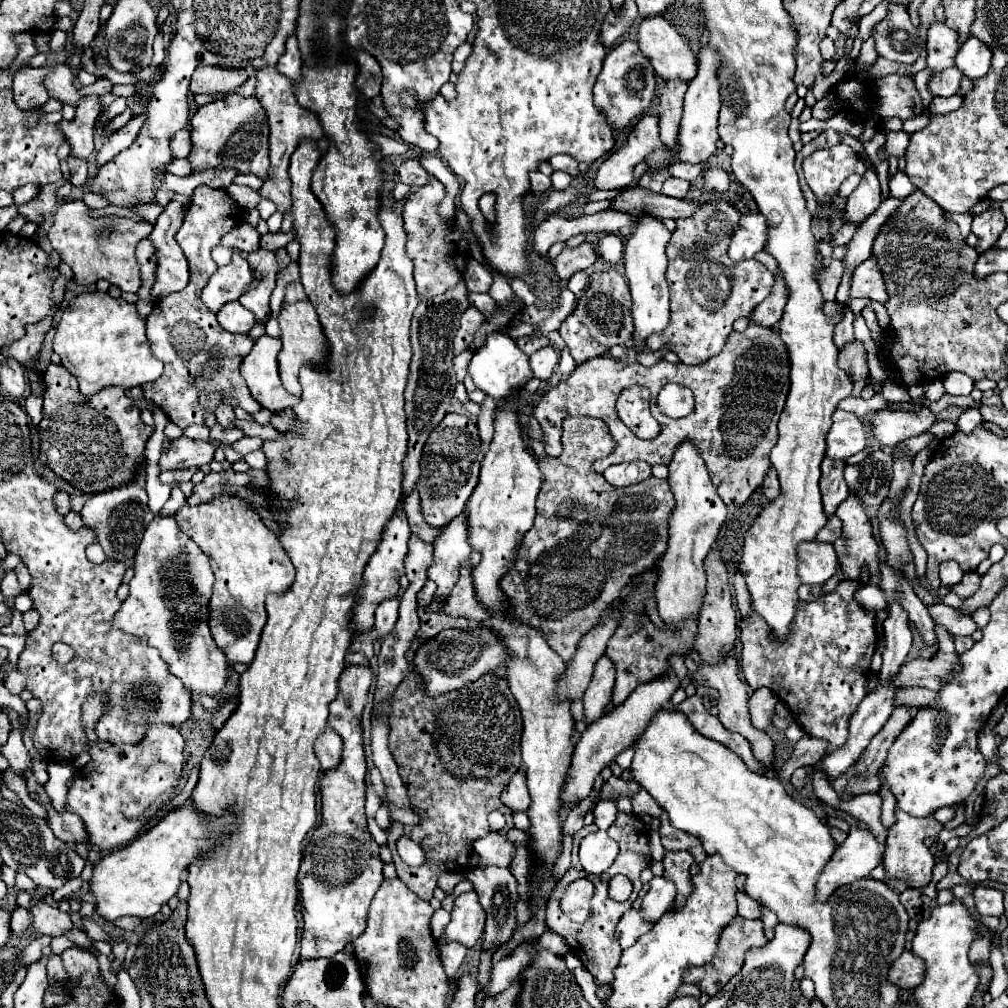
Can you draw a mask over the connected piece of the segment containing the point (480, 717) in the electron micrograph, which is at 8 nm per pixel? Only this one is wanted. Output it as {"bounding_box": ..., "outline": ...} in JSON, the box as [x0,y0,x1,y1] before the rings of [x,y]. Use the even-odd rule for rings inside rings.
{"bounding_box":[385,671,521,901],"outline":[[[411,671],[393,695],[389,727],[389,747],[409,791],[411,807],[421,815],[421,823],[409,827],[391,819],[391,827],[385,831],[387,845],[393,853],[397,875],[413,893],[431,901],[441,873],[463,875],[463,871],[471,869],[473,843],[491,833],[487,821],[491,811],[497,809],[505,815],[505,827],[497,833],[505,835],[513,829],[513,815],[509,807],[503,807],[499,795],[521,765],[521,711],[503,675],[489,673],[459,691],[429,699],[421,691],[421,677]],[[403,835],[425,849],[427,863],[409,867],[401,861],[395,843]]]}

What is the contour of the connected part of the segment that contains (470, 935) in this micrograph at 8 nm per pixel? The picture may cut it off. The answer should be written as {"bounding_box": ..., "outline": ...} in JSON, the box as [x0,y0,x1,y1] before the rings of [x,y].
{"bounding_box":[439,891,485,949],"outline":[[[475,891],[463,893],[457,897],[455,907],[451,911],[451,921],[445,927],[439,943],[445,945],[449,941],[459,941],[467,949],[471,949],[483,935],[485,927],[485,911],[477,899]]]}

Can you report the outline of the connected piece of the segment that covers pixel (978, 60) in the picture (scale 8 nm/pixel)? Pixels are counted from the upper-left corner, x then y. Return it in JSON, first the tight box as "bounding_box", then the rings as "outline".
{"bounding_box":[955,37,993,79],"outline":[[[969,37],[961,49],[957,51],[955,65],[969,77],[969,79],[981,79],[981,75],[989,73],[991,67],[991,57],[993,53],[985,43],[981,43],[977,37]]]}

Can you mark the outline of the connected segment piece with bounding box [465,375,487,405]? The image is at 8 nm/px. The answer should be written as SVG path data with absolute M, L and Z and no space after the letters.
M469 375L465 377L465 387L467 387L469 397L471 397L475 403L479 403L479 405L481 405L481 403L485 401L485 397L487 397L487 395L485 395L481 389L477 389L477 387L475 387L475 383L471 381L471 377L469 377Z

